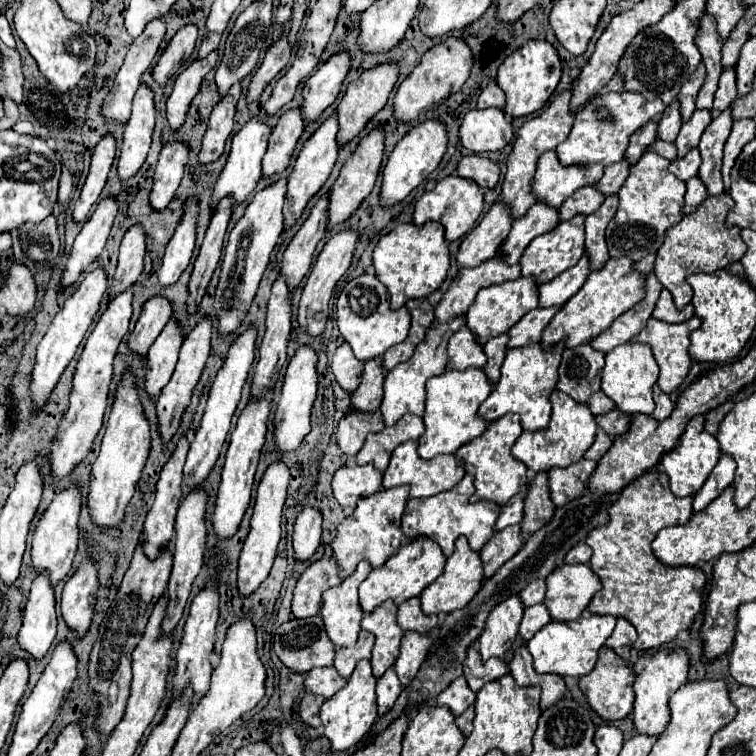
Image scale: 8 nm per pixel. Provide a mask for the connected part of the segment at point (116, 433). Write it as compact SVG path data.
M126 374L118 386L116 400L108 418L108 426L104 432L100 454L90 470L90 486L88 486L88 512L92 522L98 528L118 528L124 518L124 508L130 502L134 488L140 480L142 468L146 464L150 452L150 426L142 412L142 404L138 400L134 376Z

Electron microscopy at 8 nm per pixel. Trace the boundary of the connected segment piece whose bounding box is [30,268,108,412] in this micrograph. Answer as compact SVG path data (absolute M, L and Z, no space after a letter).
M92 270L84 280L82 284L78 286L78 290L64 302L64 308L56 314L56 318L52 320L48 332L44 334L42 342L38 344L38 350L36 350L36 364L34 364L34 370L32 370L32 382L30 382L30 400L32 400L32 408L34 412L38 412L50 398L50 392L54 390L54 386L58 384L64 368L70 364L70 360L74 358L74 352L78 348L78 344L82 342L88 326L92 324L96 312L98 312L98 306L100 306L100 300L106 292L106 274L104 270Z

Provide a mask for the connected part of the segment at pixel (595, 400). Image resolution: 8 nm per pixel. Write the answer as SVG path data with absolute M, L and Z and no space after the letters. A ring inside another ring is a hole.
M596 392L588 398L588 408L594 416L598 416L598 414L606 414L606 412L614 410L614 402L610 402L610 398L606 398L606 394Z

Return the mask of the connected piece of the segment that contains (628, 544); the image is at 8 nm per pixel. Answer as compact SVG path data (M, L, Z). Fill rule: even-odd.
M648 470L622 488L618 500L608 510L608 522L590 530L584 540L592 548L590 568L602 582L600 598L594 594L586 610L592 614L612 614L626 618L638 632L636 644L640 650L674 640L680 630L690 628L702 606L702 590L706 584L704 572L690 566L668 568L654 558L650 548L660 528L686 524L690 516L692 498L674 496L668 488L666 474Z

